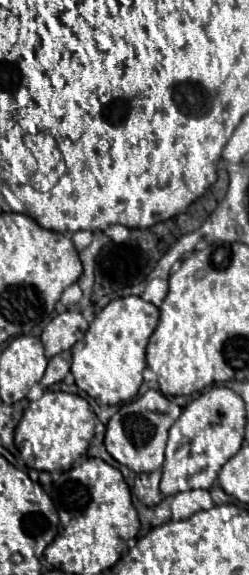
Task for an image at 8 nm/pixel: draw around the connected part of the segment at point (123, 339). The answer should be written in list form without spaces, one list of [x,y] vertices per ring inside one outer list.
[[[126,296],[112,300],[106,308],[102,308],[96,318],[92,320],[90,328],[86,330],[84,340],[74,344],[72,348],[72,374],[76,378],[76,386],[84,390],[88,396],[104,402],[104,404],[120,404],[128,402],[138,394],[138,388],[142,384],[142,370],[146,368],[146,344],[150,334],[154,332],[158,324],[158,308],[140,296]]]

